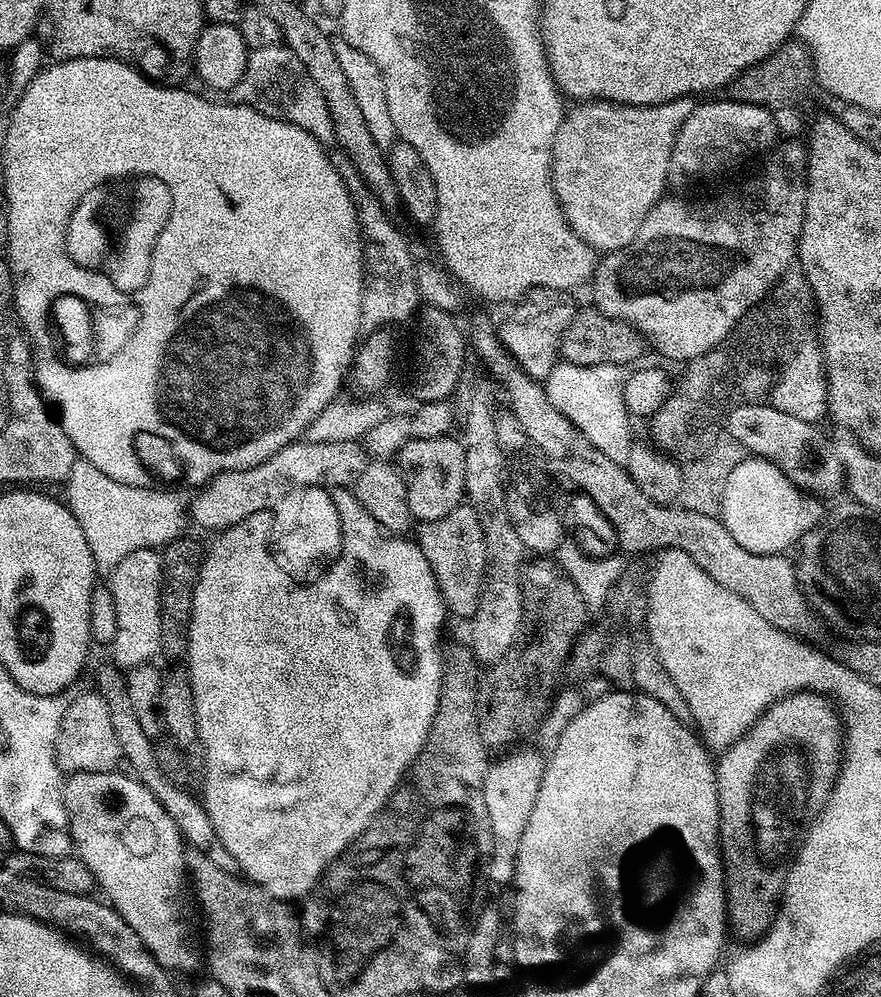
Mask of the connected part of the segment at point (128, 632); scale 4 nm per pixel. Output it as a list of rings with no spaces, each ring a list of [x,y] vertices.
[[[154,548],[134,550],[134,554],[126,554],[118,566],[108,574],[108,587],[114,595],[114,606],[117,607],[118,631],[112,639],[111,659],[122,670],[136,665],[149,663],[157,655],[161,642],[160,614],[160,579],[162,578],[162,562],[160,552]]]

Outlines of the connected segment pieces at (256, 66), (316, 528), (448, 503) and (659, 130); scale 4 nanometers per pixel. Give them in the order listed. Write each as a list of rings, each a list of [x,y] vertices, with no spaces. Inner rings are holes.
[[[281,43],[249,51],[246,70],[232,87],[230,98],[233,103],[246,104],[259,113],[267,112],[270,118],[300,126],[324,147],[331,147],[336,141],[333,119],[322,92],[307,73],[306,66]]]
[[[300,487],[283,496],[274,509],[270,547],[279,568],[297,582],[307,581],[322,559],[337,557],[343,549],[343,520],[338,514],[331,491]]]
[[[451,435],[425,440],[408,440],[398,453],[400,475],[406,486],[406,502],[412,511],[413,521],[423,522],[446,518],[450,510],[461,507],[465,499],[464,446],[459,439],[452,440]]]
[[[683,96],[677,100],[662,102],[661,104],[647,104],[646,106],[615,104],[613,100],[586,100],[577,103],[575,105],[576,109],[573,112],[571,109],[565,115],[564,121],[558,126],[558,134],[554,134],[554,146],[552,147],[552,189],[558,198],[560,209],[566,218],[566,222],[574,230],[574,234],[578,234],[578,238],[582,238],[582,242],[586,242],[600,254],[622,250],[622,246],[630,246],[630,242],[634,242],[634,234],[638,234],[646,214],[650,214],[653,206],[665,195],[664,183],[670,180],[672,151],[674,150],[674,142],[678,138],[678,130],[682,130],[682,122],[686,122],[686,118],[690,118],[690,114],[694,114],[696,105],[697,101],[690,96]]]

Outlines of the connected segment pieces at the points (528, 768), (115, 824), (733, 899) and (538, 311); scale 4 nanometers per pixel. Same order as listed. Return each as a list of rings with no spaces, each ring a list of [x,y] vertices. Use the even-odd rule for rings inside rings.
[[[524,746],[515,747],[503,753],[503,757],[497,761],[491,761],[486,778],[483,779],[486,812],[490,817],[491,826],[491,858],[484,872],[487,881],[489,878],[498,888],[507,887],[515,879],[522,833],[530,820],[530,810],[534,810],[546,763],[543,753],[535,747],[520,747]]]
[[[120,770],[110,772],[73,772],[64,780],[64,805],[68,815],[68,832],[72,836],[74,852],[75,855],[80,857],[82,862],[86,862],[90,874],[94,874],[99,891],[105,892],[103,895],[106,897],[107,903],[116,908],[118,914],[122,914],[122,918],[126,918],[130,930],[134,930],[134,934],[138,934],[138,938],[142,938],[144,949],[164,968],[169,970],[177,968],[180,972],[192,972],[196,968],[196,948],[192,945],[192,928],[180,917],[188,912],[188,900],[190,904],[189,893],[187,891],[185,891],[186,893],[183,892],[183,888],[186,888],[190,880],[188,870],[184,866],[184,850],[186,847],[184,837],[181,836],[178,826],[174,826],[174,818],[170,818],[170,814],[166,814],[166,810],[162,810],[158,798],[154,798],[154,794],[150,794],[148,787],[140,783],[135,775],[127,775],[123,776]]]
[[[791,692],[789,696],[783,696],[778,702],[774,702],[757,718],[754,726],[746,730],[738,738],[738,742],[731,744],[728,749],[719,753],[715,761],[716,785],[718,786],[718,806],[720,807],[720,856],[724,859],[724,894],[726,897],[726,920],[732,928],[741,936],[741,941],[755,942],[761,936],[767,936],[768,927],[776,920],[776,914],[780,907],[780,897],[784,895],[784,884],[788,881],[788,869],[800,852],[804,844],[804,833],[811,826],[816,815],[824,808],[836,776],[840,773],[840,761],[844,754],[844,725],[841,721],[839,711],[827,695],[819,692]]]
[[[548,288],[533,291],[517,304],[520,305],[513,310],[509,320],[499,321],[500,341],[505,351],[516,360],[516,365],[527,376],[540,382],[547,378],[552,367],[557,364],[564,331],[576,317],[578,308],[577,305],[572,305],[568,298],[562,298],[561,293],[551,292]]]

